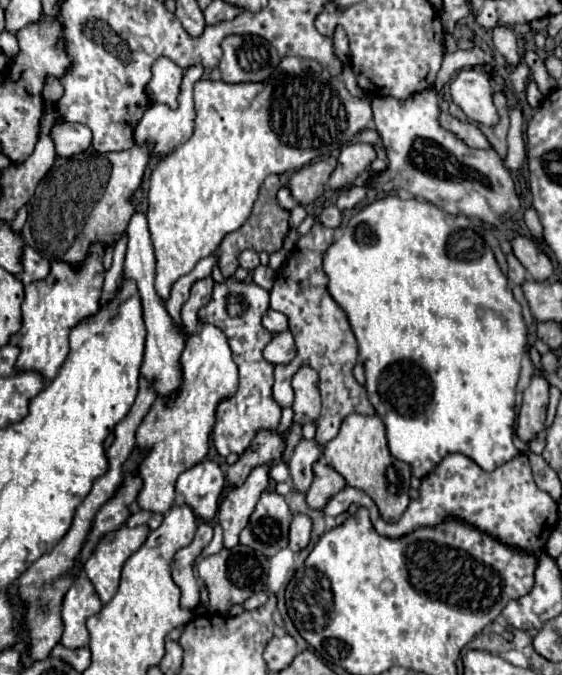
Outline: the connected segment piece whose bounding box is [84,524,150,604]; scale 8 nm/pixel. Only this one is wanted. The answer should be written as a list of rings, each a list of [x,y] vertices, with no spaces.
[[[146,524],[114,532],[112,536],[106,536],[92,558],[84,564],[84,572],[94,584],[100,600],[104,604],[110,602],[110,598],[116,594],[120,584],[120,572],[124,562],[146,542],[150,528]]]

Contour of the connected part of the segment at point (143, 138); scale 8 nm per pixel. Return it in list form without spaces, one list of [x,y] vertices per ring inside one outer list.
[[[190,66],[186,68],[184,72],[184,78],[182,78],[182,86],[180,86],[180,104],[176,110],[168,108],[168,106],[158,106],[158,104],[152,104],[146,114],[140,118],[136,130],[134,130],[134,138],[138,144],[142,142],[152,142],[154,144],[154,156],[160,156],[160,154],[168,154],[172,152],[176,146],[184,144],[190,134],[194,132],[194,100],[192,100],[192,86],[204,76],[204,66]]]

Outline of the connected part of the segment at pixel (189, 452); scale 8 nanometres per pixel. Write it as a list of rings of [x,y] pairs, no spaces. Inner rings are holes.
[[[200,324],[200,332],[186,340],[182,352],[182,388],[176,398],[162,402],[156,398],[150,412],[136,432],[138,448],[150,448],[150,454],[140,464],[144,488],[138,496],[138,506],[148,512],[166,514],[174,504],[174,484],[182,470],[202,462],[210,448],[210,432],[216,422],[216,408],[222,400],[232,398],[238,388],[238,368],[232,360],[232,350],[222,330],[212,324]]]

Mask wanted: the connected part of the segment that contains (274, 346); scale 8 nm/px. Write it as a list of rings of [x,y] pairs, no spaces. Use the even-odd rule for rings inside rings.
[[[280,332],[272,338],[272,342],[264,348],[264,358],[270,364],[290,364],[296,356],[296,344],[290,332]]]

